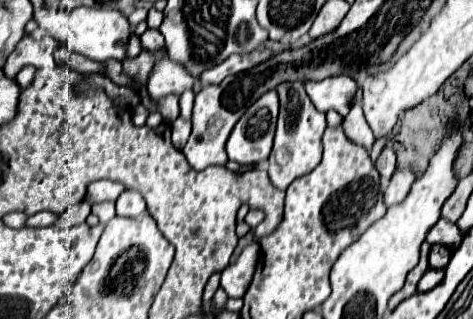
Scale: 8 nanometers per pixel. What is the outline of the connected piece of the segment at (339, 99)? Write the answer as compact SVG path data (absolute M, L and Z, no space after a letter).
M340 74L340 76L328 76L320 82L306 82L304 88L312 104L320 112L338 110L342 116L346 116L354 100L354 94L358 90L358 84L352 76Z

